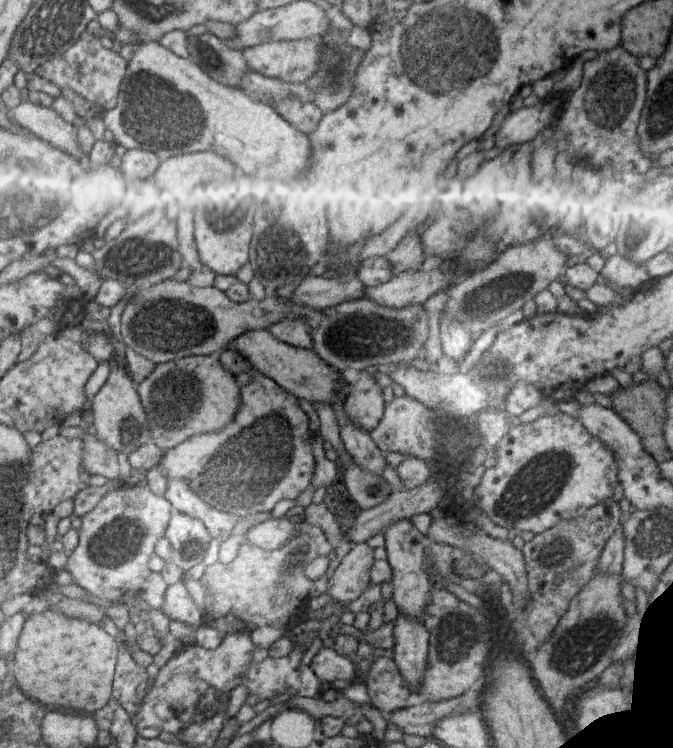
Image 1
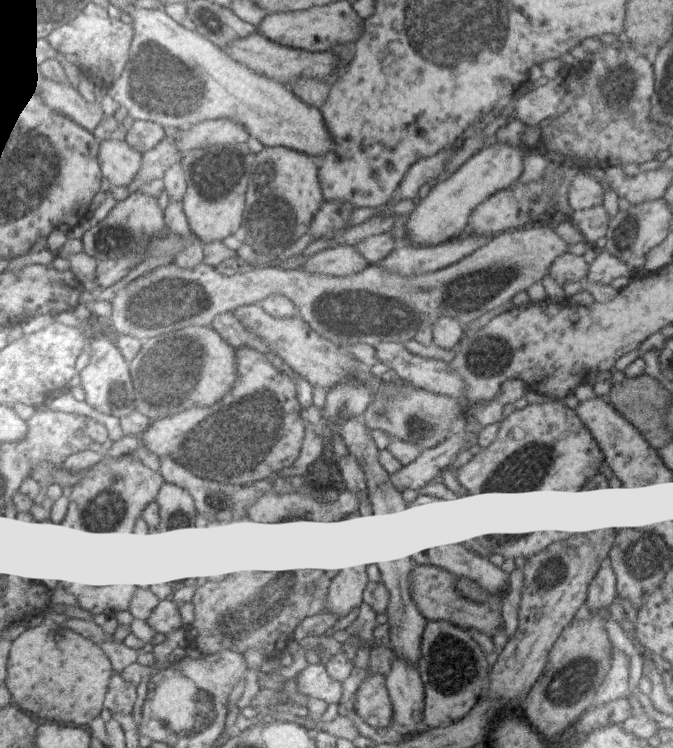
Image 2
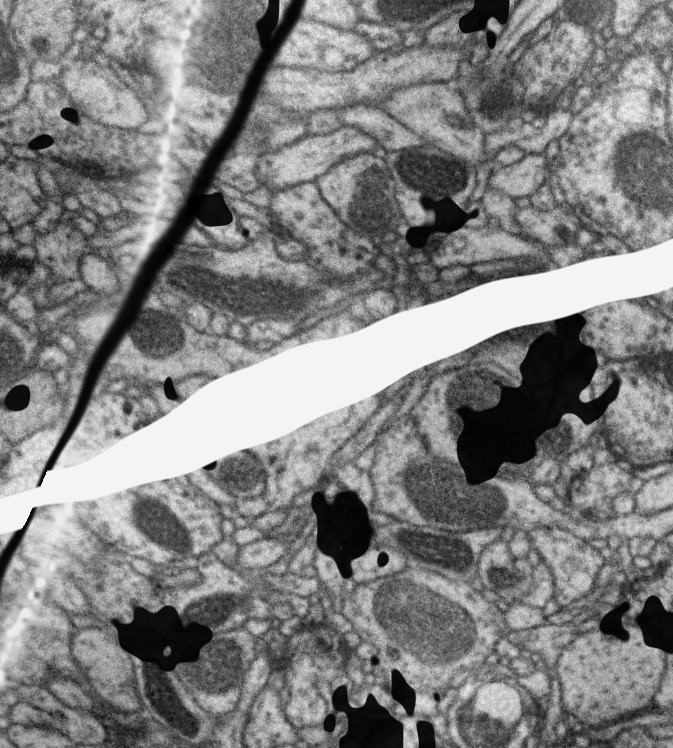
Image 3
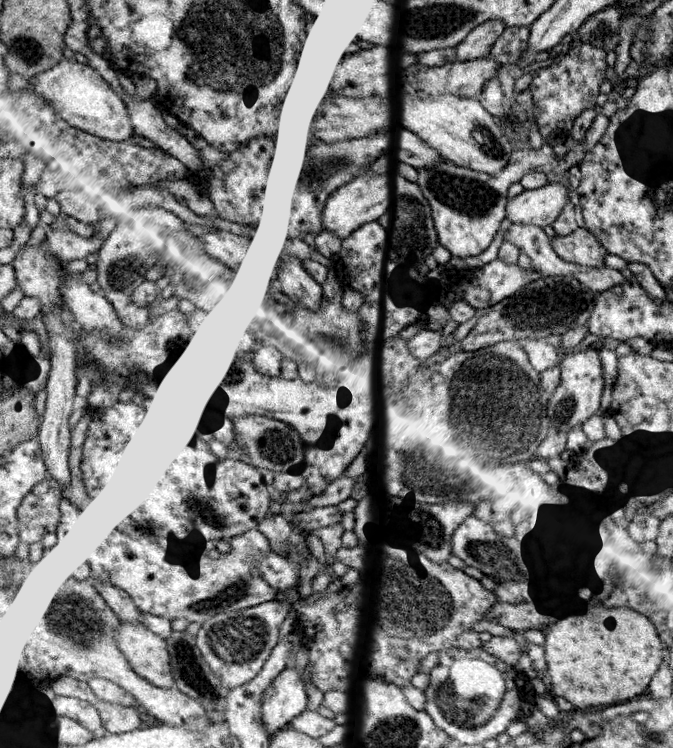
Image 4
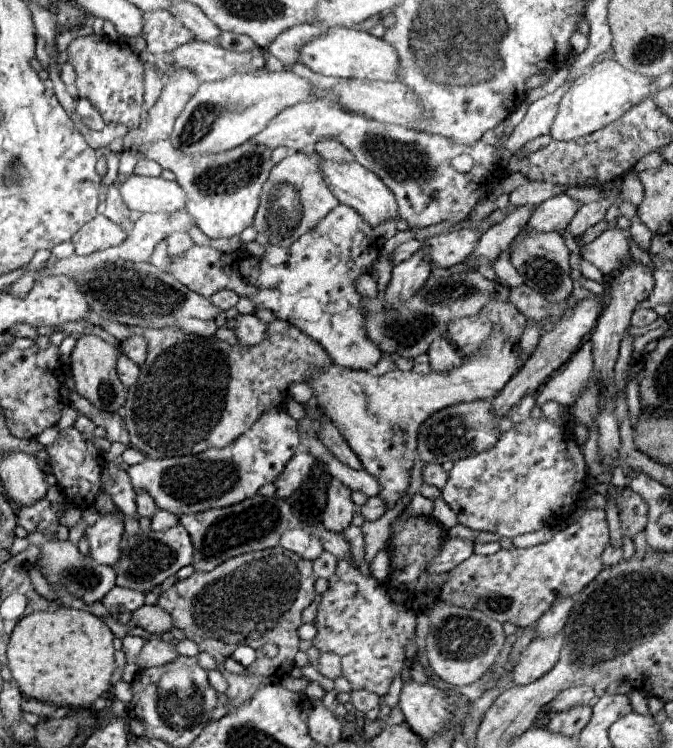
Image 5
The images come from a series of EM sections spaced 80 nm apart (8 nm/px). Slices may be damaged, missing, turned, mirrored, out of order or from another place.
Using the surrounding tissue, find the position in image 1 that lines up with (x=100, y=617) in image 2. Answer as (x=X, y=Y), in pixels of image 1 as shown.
(x=107, y=599)

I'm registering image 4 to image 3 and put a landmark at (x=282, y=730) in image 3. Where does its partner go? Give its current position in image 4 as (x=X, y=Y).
(x=307, y=699)

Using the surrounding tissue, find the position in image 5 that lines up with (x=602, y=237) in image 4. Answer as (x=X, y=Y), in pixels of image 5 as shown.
(x=78, y=226)

